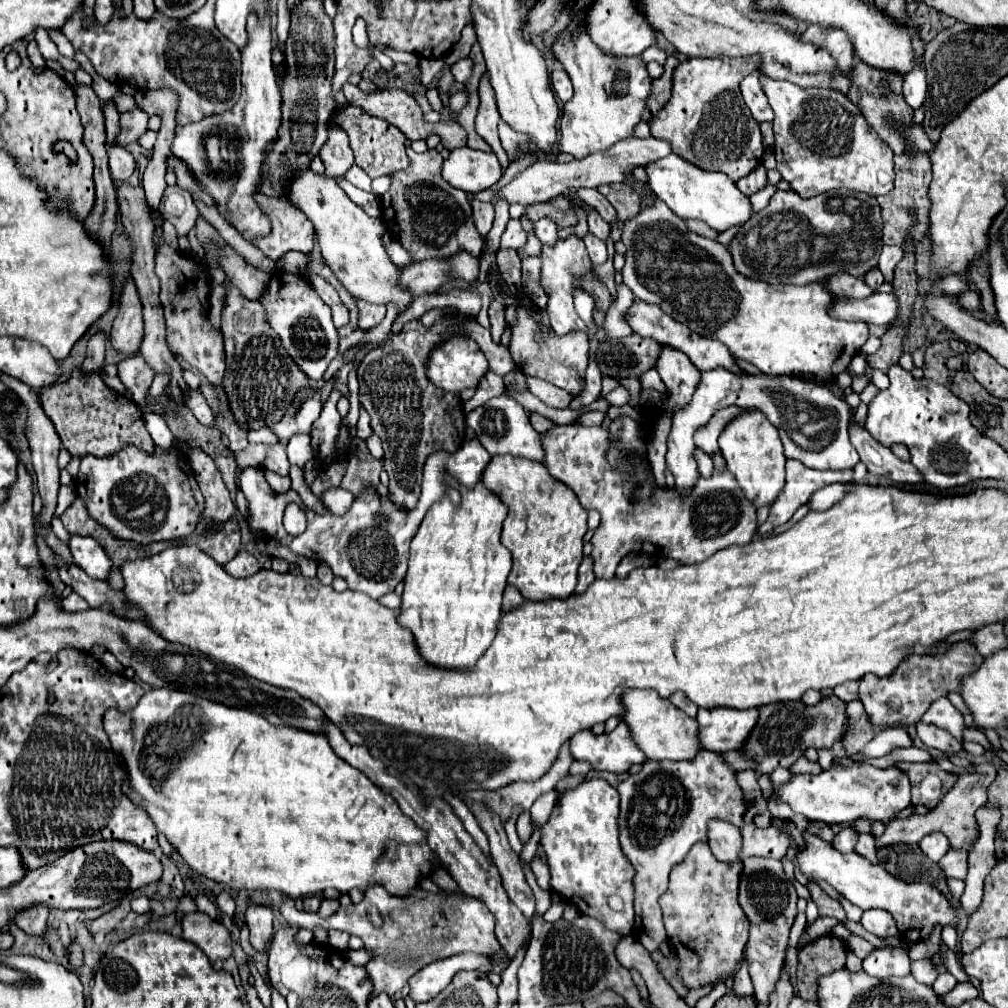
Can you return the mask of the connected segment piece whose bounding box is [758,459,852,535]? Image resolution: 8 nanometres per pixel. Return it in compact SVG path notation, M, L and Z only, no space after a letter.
M786 461L786 485L778 495L778 501L770 507L766 523L758 527L758 535L768 535L774 527L784 525L792 515L808 503L810 495L830 483L850 481L852 471L818 471L802 465L800 461Z

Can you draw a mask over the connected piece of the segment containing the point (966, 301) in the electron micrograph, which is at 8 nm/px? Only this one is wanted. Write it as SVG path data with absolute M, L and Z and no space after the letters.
M964 291L958 295L958 301L960 305L966 309L966 311L976 311L980 307L980 295L976 291Z

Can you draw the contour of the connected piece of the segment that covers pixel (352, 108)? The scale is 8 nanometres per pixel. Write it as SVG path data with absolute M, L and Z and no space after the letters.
M348 105L346 109L336 111L336 123L348 133L350 147L354 151L354 161L358 167L362 167L372 179L380 175L390 175L392 171L406 169L408 155L406 155L406 135L396 129L394 125L388 125L388 121L372 117L368 113L362 113L356 105Z

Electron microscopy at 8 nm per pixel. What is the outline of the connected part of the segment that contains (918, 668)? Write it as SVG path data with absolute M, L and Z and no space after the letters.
M969 640L952 645L944 655L936 657L924 657L912 653L888 677L878 677L872 673L864 675L860 681L860 701L864 703L868 719L874 727L888 727L890 723L914 725L926 713L932 701L944 697L948 691L958 691L960 677L974 671L982 661L983 656L976 651L974 644Z

